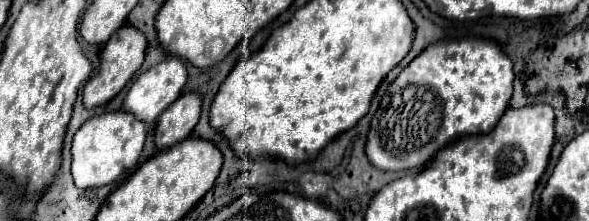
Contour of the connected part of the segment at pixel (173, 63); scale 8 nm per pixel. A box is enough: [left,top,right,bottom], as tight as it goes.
[124,58,186,124]

